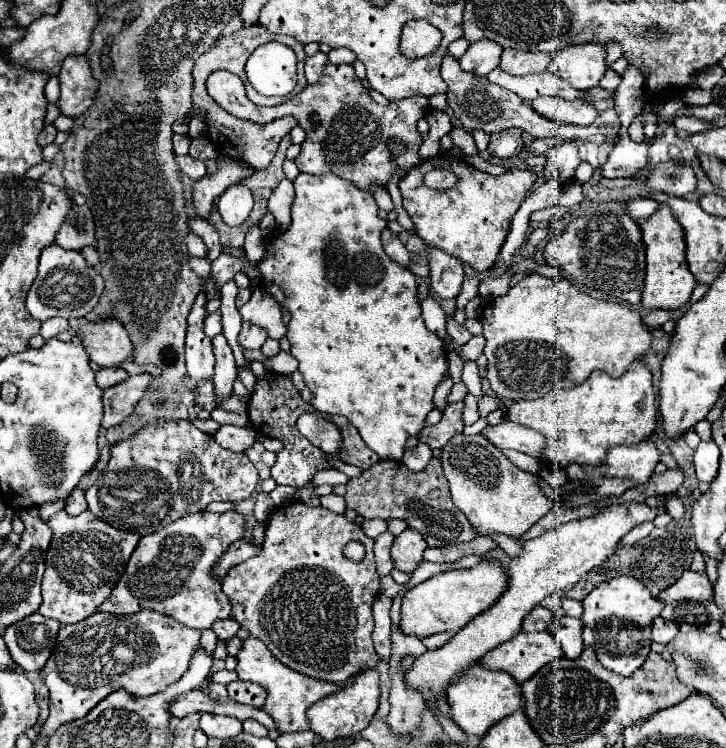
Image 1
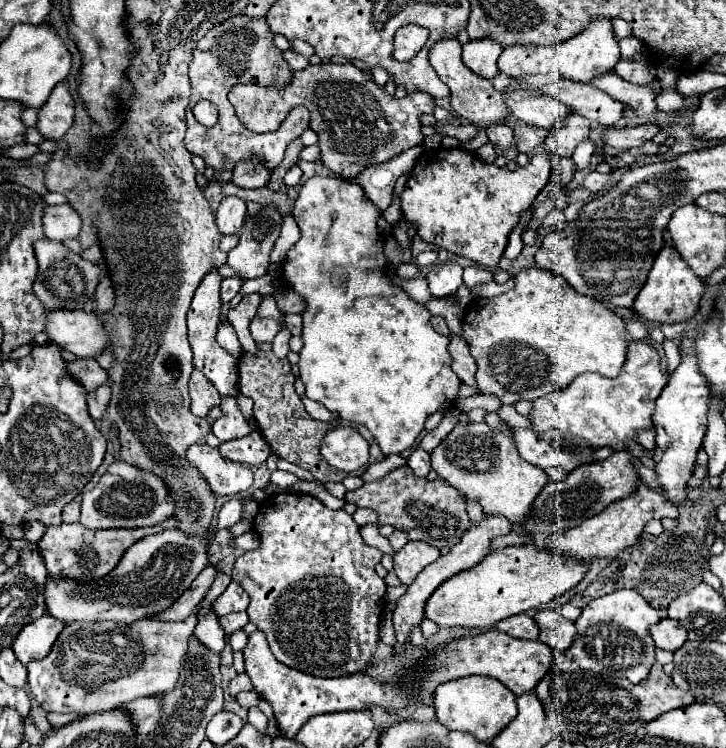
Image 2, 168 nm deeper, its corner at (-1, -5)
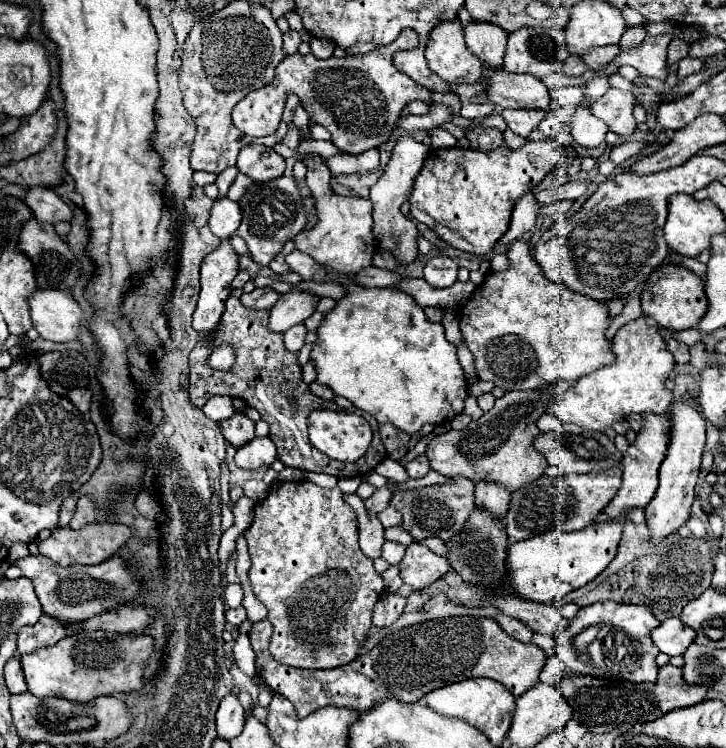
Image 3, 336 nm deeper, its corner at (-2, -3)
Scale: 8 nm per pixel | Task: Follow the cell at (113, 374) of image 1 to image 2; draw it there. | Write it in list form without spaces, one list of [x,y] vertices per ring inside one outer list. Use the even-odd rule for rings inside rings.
[[[76,359],[66,363],[68,371],[88,389],[94,391],[100,385],[108,383],[108,373],[94,361],[94,359]]]

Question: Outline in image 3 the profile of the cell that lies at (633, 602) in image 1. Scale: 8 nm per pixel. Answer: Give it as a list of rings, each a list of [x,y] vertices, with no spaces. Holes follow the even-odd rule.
[[[599,601],[581,607],[569,621],[569,627],[555,635],[555,655],[575,673],[599,679],[619,679],[645,683],[657,679],[655,657],[659,649],[651,641],[651,631],[659,625],[647,605],[625,605],[615,601]],[[605,643],[607,643],[607,671],[605,671]]]

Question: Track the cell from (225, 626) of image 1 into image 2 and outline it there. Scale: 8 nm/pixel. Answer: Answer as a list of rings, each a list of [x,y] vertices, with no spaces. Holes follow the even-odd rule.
[[[230,613],[226,617],[220,617],[220,625],[226,631],[226,635],[232,635],[234,631],[242,629],[248,623],[248,615],[246,613]]]

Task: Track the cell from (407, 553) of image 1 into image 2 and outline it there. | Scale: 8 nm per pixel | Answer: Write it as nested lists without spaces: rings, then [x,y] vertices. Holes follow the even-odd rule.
[[[408,541],[400,551],[394,553],[394,573],[404,585],[410,585],[416,575],[434,563],[440,557],[440,551],[424,541]]]

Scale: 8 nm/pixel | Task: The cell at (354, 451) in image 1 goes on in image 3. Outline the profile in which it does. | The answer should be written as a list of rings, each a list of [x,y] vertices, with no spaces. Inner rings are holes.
[[[229,297],[227,299],[227,305],[225,305],[225,311],[223,311],[223,317],[219,321],[219,329],[215,329],[215,333],[211,337],[199,337],[195,349],[189,353],[189,367],[191,367],[191,373],[189,373],[189,395],[191,395],[191,403],[195,407],[203,407],[205,401],[213,395],[229,395],[229,397],[237,397],[237,399],[243,399],[249,407],[257,409],[261,413],[261,419],[269,423],[269,437],[271,441],[277,445],[277,459],[287,465],[287,467],[297,467],[297,469],[303,469],[303,471],[317,471],[317,473],[329,473],[329,475],[335,475],[335,477],[355,477],[355,475],[367,475],[371,469],[375,469],[377,463],[381,463],[385,459],[385,447],[381,443],[381,437],[377,431],[373,431],[373,457],[363,457],[355,463],[337,463],[337,461],[329,461],[327,455],[319,453],[311,443],[309,443],[309,437],[307,437],[307,417],[313,409],[337,409],[337,405],[333,401],[325,401],[317,395],[313,395],[309,391],[309,385],[303,381],[303,371],[301,371],[301,365],[297,363],[297,353],[291,353],[285,349],[283,345],[283,333],[271,333],[267,329],[267,317],[269,317],[269,311],[255,311],[255,309],[247,309],[241,305],[241,301],[237,297]],[[215,341],[223,341],[227,345],[231,345],[235,349],[235,365],[227,371],[227,373],[221,373],[219,369],[211,369],[211,365],[207,365],[207,357],[211,355],[211,345],[215,345]],[[289,397],[297,397],[297,405],[289,403]]]

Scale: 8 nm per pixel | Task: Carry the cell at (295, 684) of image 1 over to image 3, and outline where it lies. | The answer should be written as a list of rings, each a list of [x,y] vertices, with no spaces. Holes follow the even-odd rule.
[[[445,617],[445,619],[433,619],[425,621],[419,625],[413,625],[409,629],[399,629],[391,635],[387,635],[383,641],[379,641],[371,651],[359,655],[355,661],[337,667],[337,669],[327,669],[327,671],[309,671],[309,669],[295,669],[287,667],[281,663],[267,663],[267,639],[273,633],[273,625],[269,619],[263,619],[259,623],[253,623],[253,629],[249,631],[251,647],[255,651],[255,665],[257,665],[257,675],[265,679],[265,683],[275,691],[281,693],[285,699],[289,699],[299,717],[307,717],[319,707],[327,705],[337,705],[337,707],[347,707],[353,711],[367,711],[371,705],[379,703],[381,699],[397,699],[403,703],[415,703],[421,697],[425,697],[429,691],[445,687],[449,683],[465,681],[471,677],[487,677],[503,683],[515,697],[523,695],[527,689],[535,687],[539,683],[539,673],[545,667],[545,653],[533,645],[533,643],[521,643],[513,637],[509,637],[493,619],[487,617]]]

